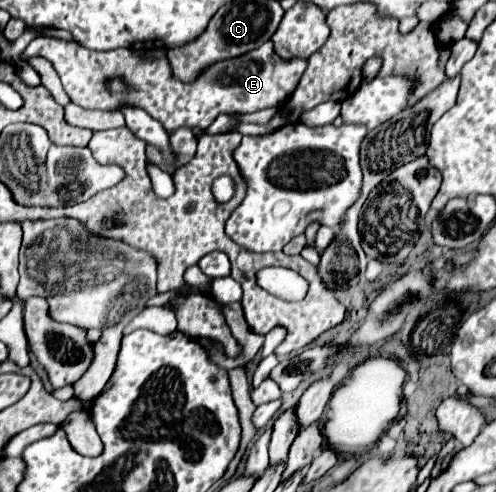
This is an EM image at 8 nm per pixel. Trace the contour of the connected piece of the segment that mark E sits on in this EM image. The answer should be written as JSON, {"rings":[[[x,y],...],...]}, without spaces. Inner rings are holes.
{"rings":[[[36,38],[32,40],[26,50],[22,52],[20,60],[26,62],[34,56],[42,56],[46,58],[54,70],[58,72],[62,86],[66,90],[66,94],[70,96],[70,100],[86,110],[122,110],[124,106],[134,106],[134,108],[142,108],[144,112],[148,112],[154,120],[158,120],[168,132],[180,128],[180,126],[188,126],[188,128],[200,128],[206,130],[218,114],[250,114],[250,112],[258,112],[264,108],[280,108],[284,106],[292,92],[296,90],[296,84],[302,76],[302,72],[306,70],[308,62],[306,60],[280,60],[274,54],[272,42],[268,40],[266,44],[262,44],[260,48],[246,52],[238,58],[232,60],[222,60],[222,62],[214,62],[210,64],[204,72],[200,72],[200,76],[194,82],[180,82],[172,76],[172,68],[166,56],[160,58],[144,58],[142,50],[134,50],[134,48],[116,48],[112,52],[92,52],[76,42],[68,42],[68,40],[56,40],[56,38]],[[120,78],[128,92],[114,92],[108,84],[110,80]]]}

